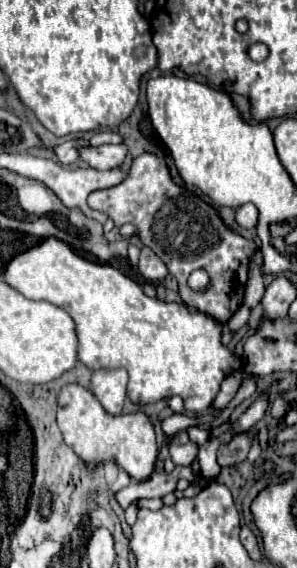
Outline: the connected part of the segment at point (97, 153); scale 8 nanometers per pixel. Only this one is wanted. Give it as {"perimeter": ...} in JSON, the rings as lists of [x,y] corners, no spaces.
{"perimeter":[[[124,143],[86,147],[80,151],[80,159],[98,171],[120,167],[124,163],[126,155],[128,155],[128,147]]]}

